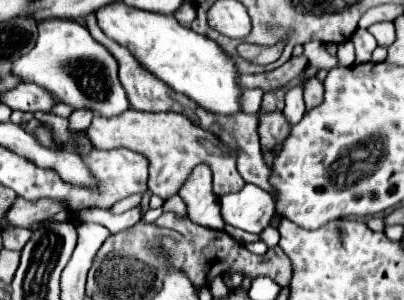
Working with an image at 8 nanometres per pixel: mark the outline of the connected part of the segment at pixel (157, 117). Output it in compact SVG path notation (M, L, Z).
M129 108L127 112L121 112L119 116L111 116L111 118L95 116L91 126L87 128L87 134L93 146L99 150L129 148L147 156L147 160L151 162L149 190L163 200L175 196L179 186L195 168L195 164L201 162L211 166L212 188L215 196L225 196L245 186L243 178L237 172L235 152L231 152L231 148L227 148L225 144L219 144L217 136L211 136L211 132L195 126L187 116L179 112L139 112Z

